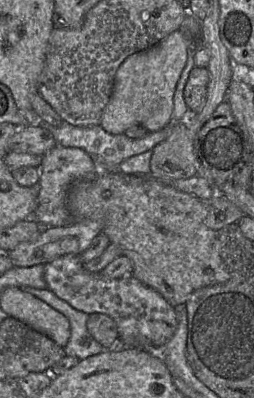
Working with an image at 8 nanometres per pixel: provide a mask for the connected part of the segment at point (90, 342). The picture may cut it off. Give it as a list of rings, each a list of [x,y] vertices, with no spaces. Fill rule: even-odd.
[[[30,286],[20,288],[46,302],[69,320],[71,335],[67,345],[64,347],[67,356],[74,356],[83,360],[90,356],[100,354],[105,350],[87,330],[86,323],[89,317],[88,314],[76,310],[66,301],[58,298],[49,289],[37,289]]]

